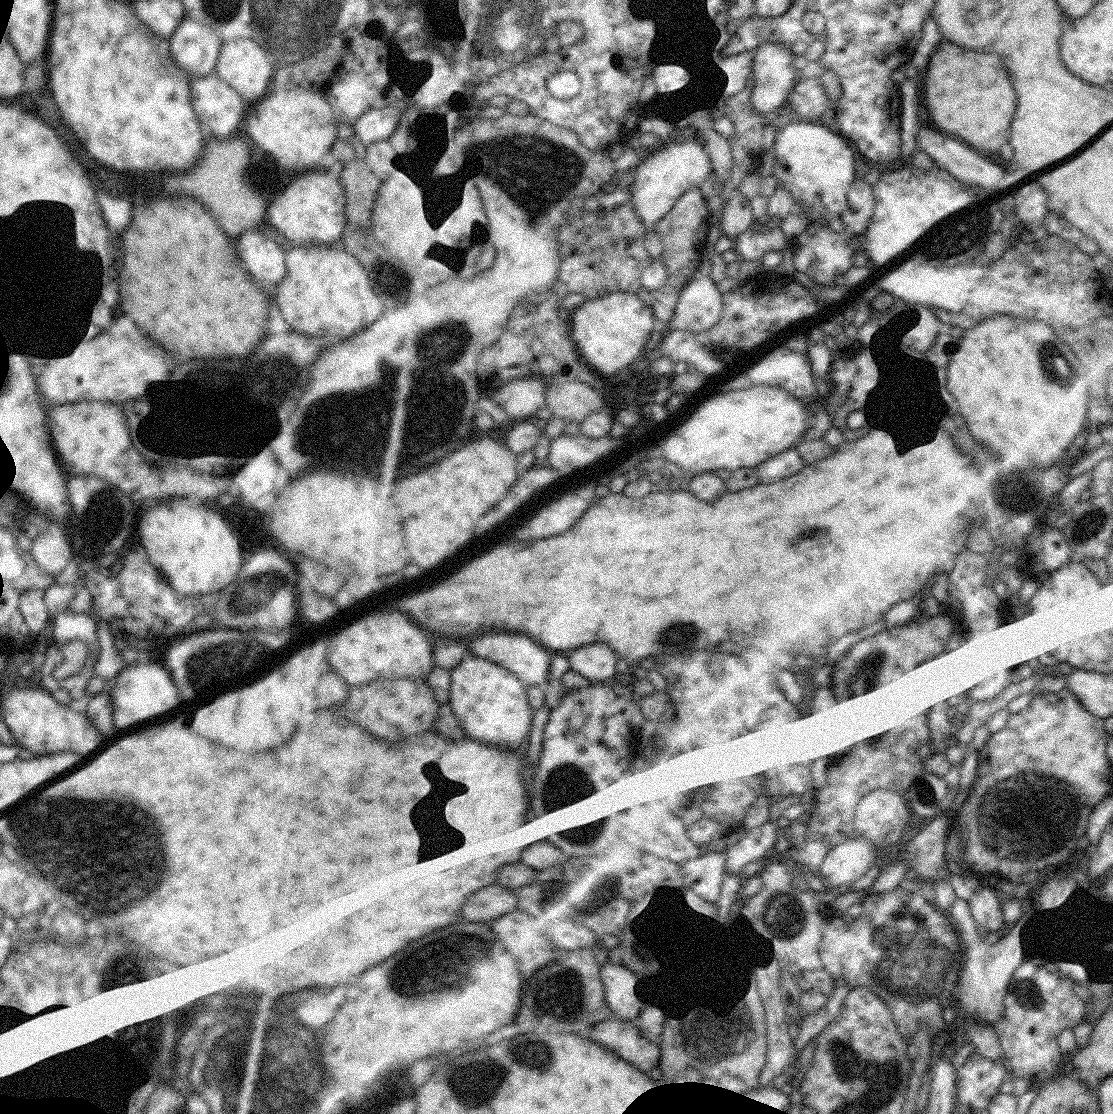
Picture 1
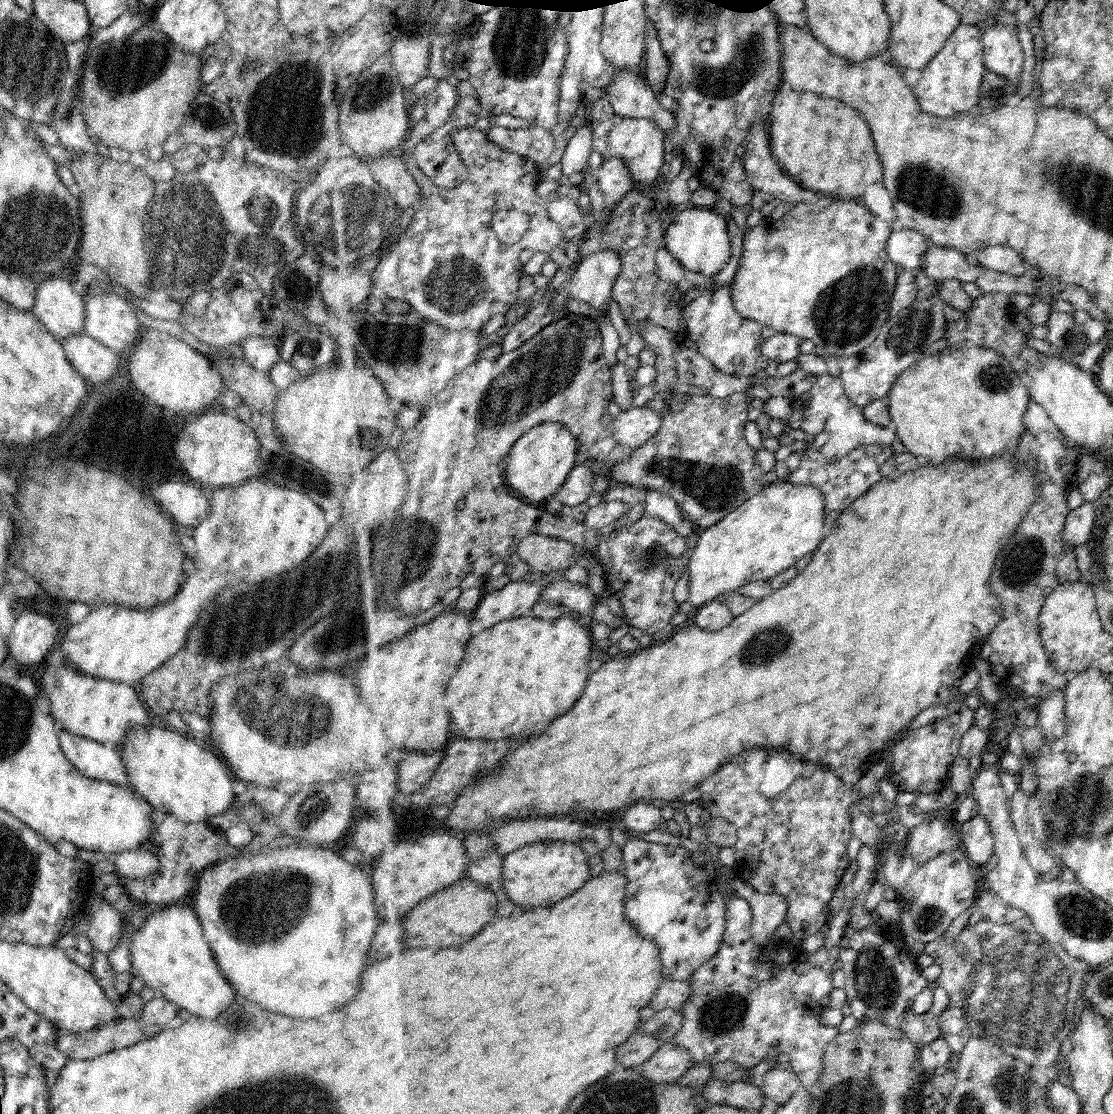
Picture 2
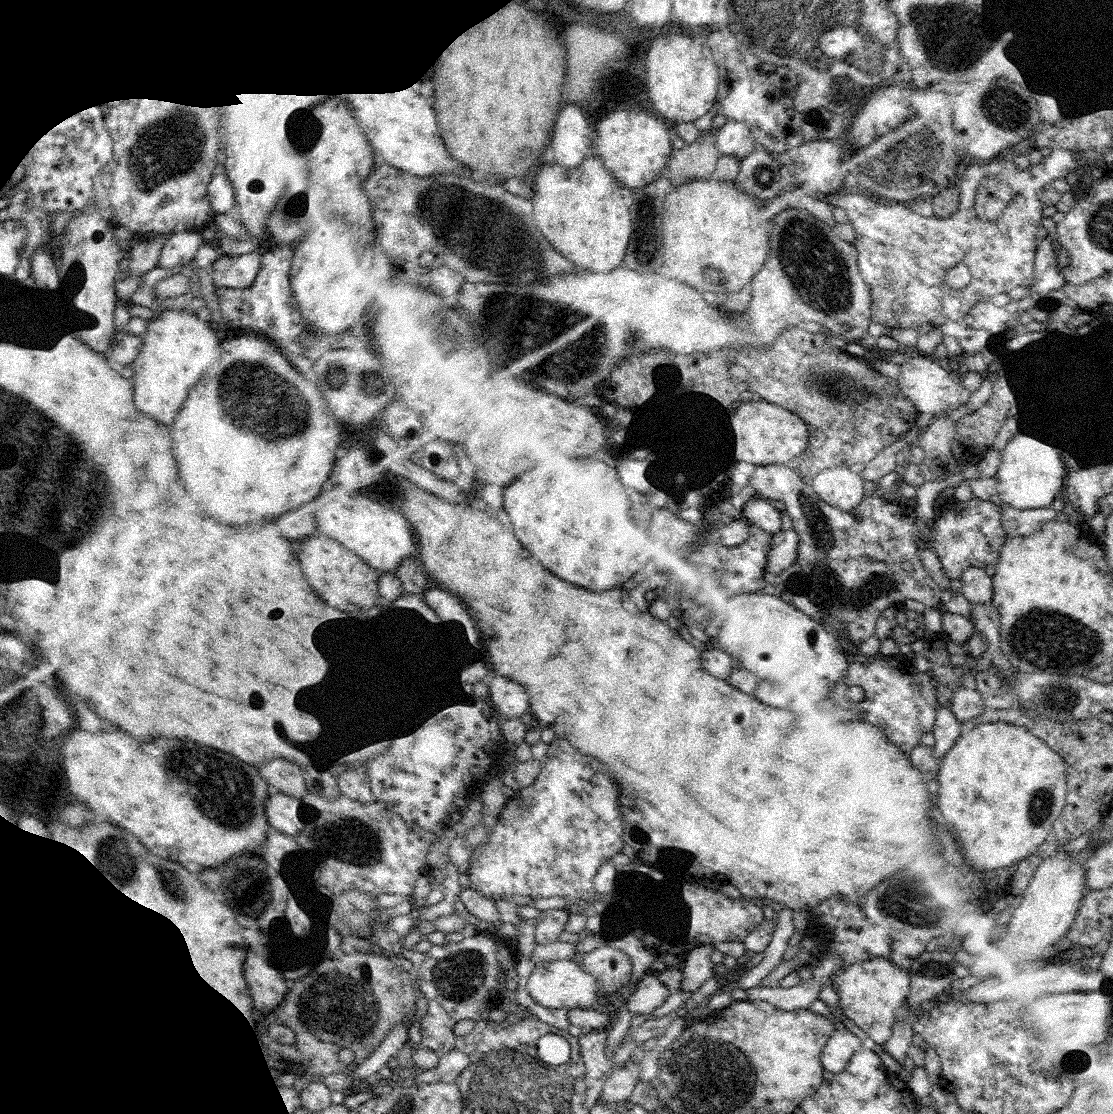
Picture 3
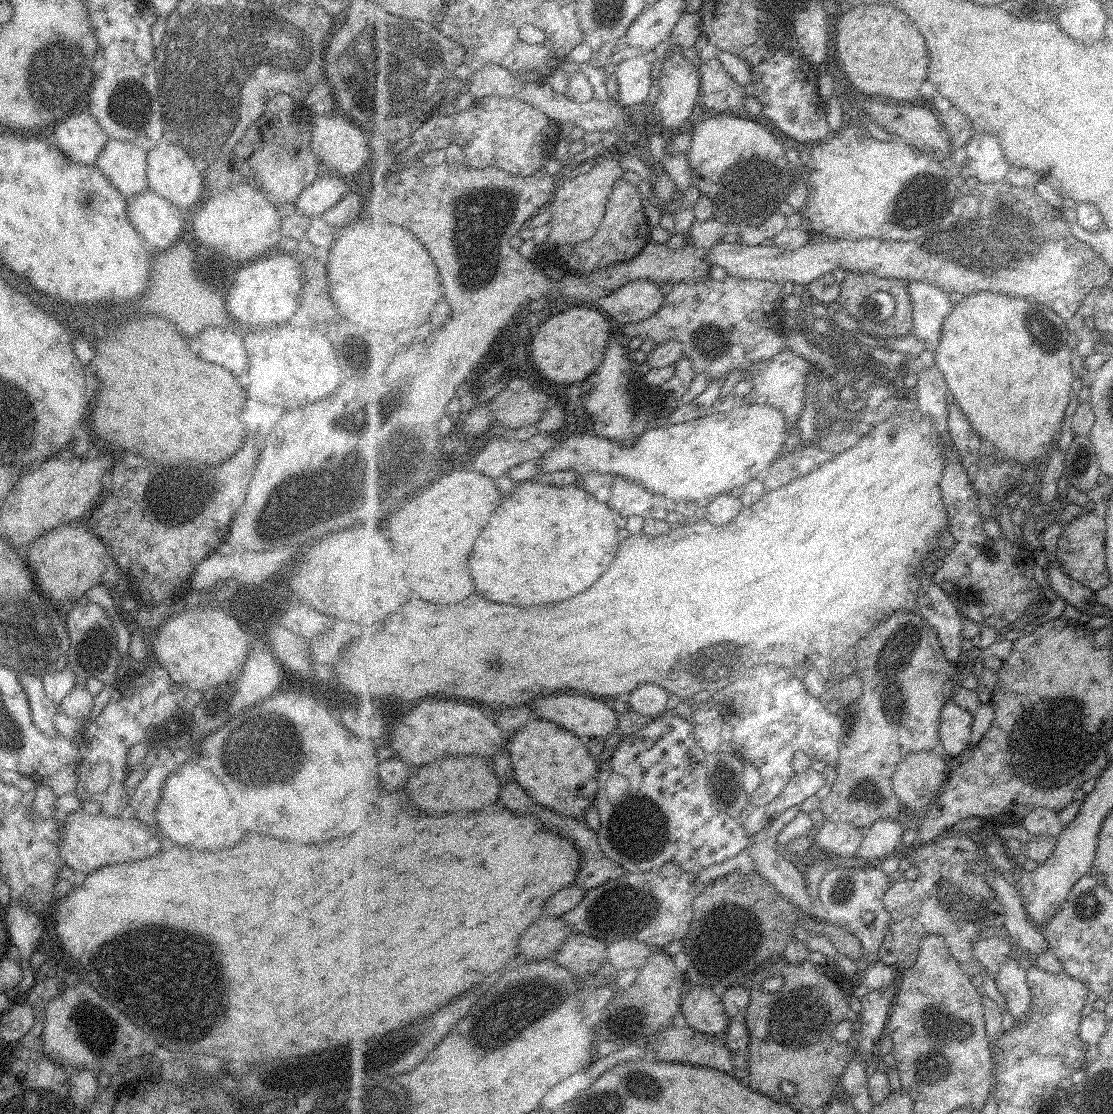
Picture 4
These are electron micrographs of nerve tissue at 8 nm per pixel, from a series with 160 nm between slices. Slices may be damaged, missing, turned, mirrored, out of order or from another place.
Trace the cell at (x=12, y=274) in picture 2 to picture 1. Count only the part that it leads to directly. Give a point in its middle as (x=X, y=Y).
(x=162, y=12)

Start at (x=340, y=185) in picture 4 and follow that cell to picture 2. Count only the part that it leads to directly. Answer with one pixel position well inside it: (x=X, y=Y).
(x=262, y=353)

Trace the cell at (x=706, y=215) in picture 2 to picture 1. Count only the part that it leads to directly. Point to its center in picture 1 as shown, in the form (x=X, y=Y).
(x=817, y=165)

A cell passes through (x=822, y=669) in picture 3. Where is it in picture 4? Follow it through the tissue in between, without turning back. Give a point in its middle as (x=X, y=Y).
(x=700, y=459)

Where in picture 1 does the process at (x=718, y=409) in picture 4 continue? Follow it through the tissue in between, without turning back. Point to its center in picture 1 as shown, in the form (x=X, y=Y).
(x=785, y=369)

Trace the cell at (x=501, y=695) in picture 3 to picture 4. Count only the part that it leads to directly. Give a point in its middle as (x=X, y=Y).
(x=654, y=701)

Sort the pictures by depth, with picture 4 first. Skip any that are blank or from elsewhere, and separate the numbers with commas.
4, 1, 3, 2

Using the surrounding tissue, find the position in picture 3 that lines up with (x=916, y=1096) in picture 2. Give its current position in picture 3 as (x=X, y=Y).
(x=383, y=1059)

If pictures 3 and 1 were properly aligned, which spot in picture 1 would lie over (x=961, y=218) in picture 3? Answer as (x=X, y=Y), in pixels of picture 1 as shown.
(x=581, y=14)

